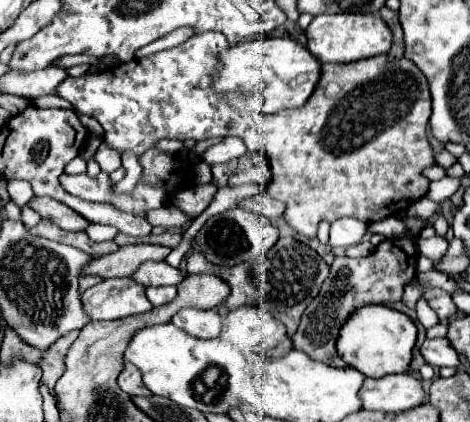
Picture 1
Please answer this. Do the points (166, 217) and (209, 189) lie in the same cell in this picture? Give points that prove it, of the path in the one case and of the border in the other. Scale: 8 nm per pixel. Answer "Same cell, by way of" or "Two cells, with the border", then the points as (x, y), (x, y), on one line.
Two cells, with the border (173, 204), (174, 206), (178, 207), (178, 210), (184, 211), (186, 213), (186, 216), (190, 216), (190, 218), (192, 219)

